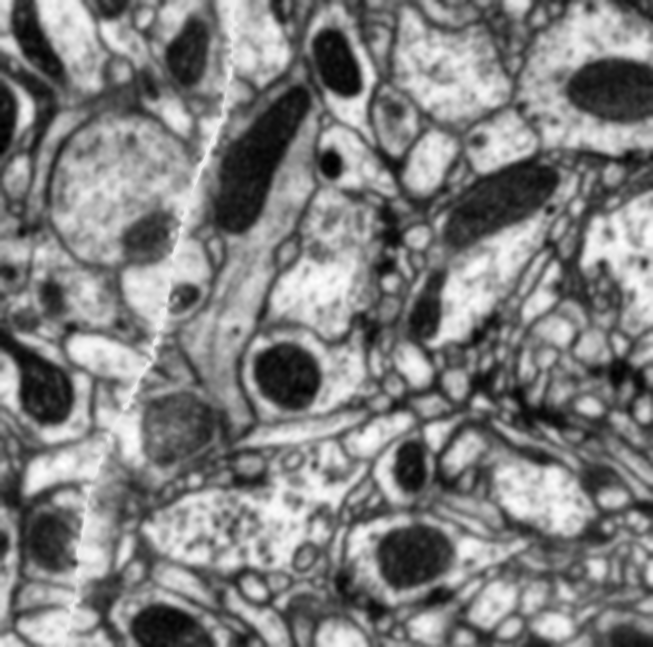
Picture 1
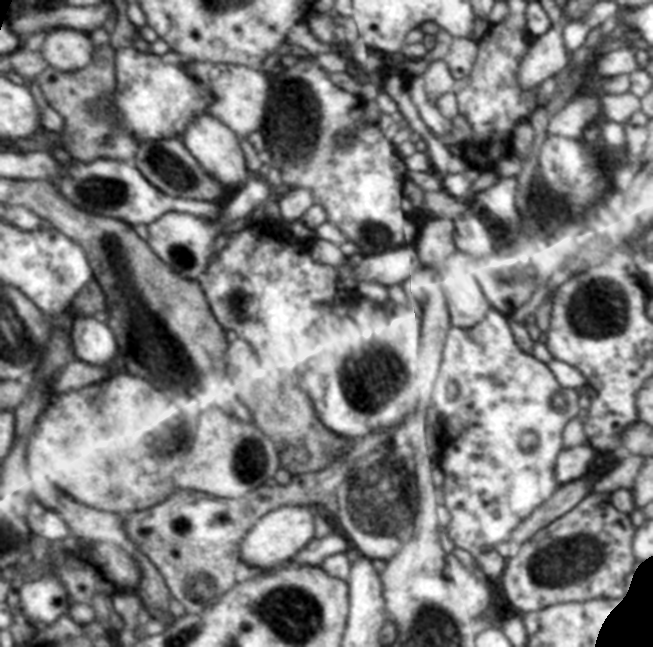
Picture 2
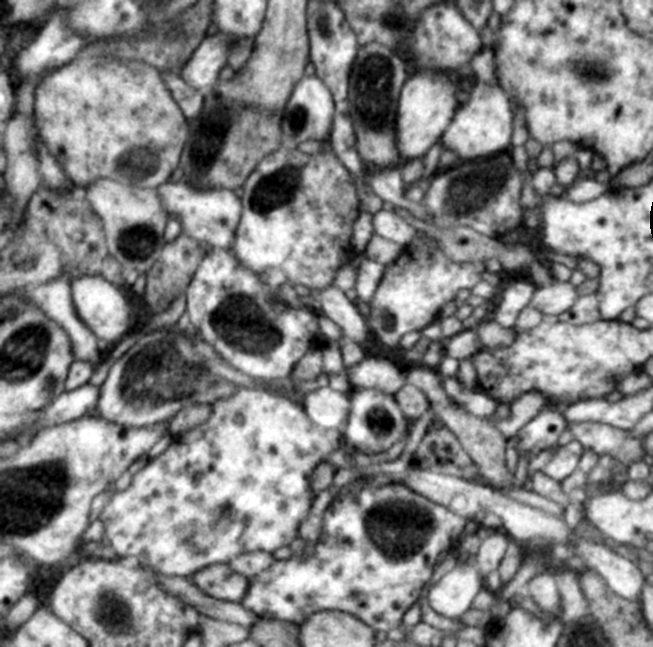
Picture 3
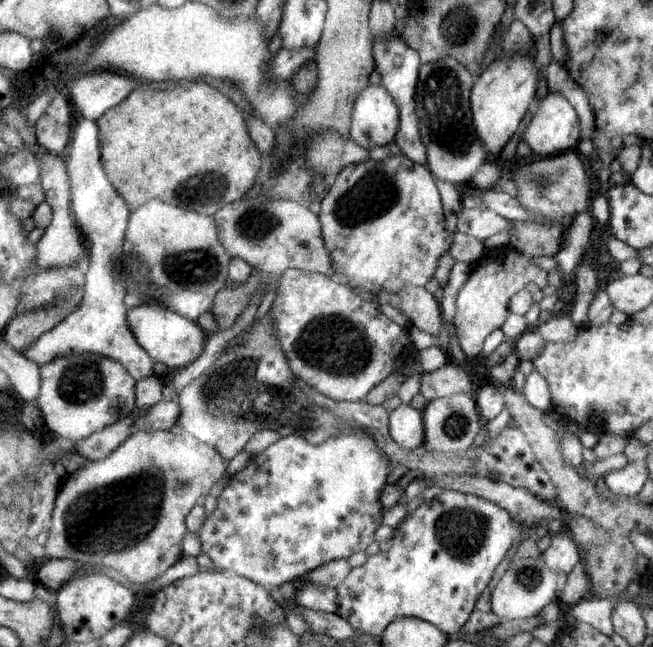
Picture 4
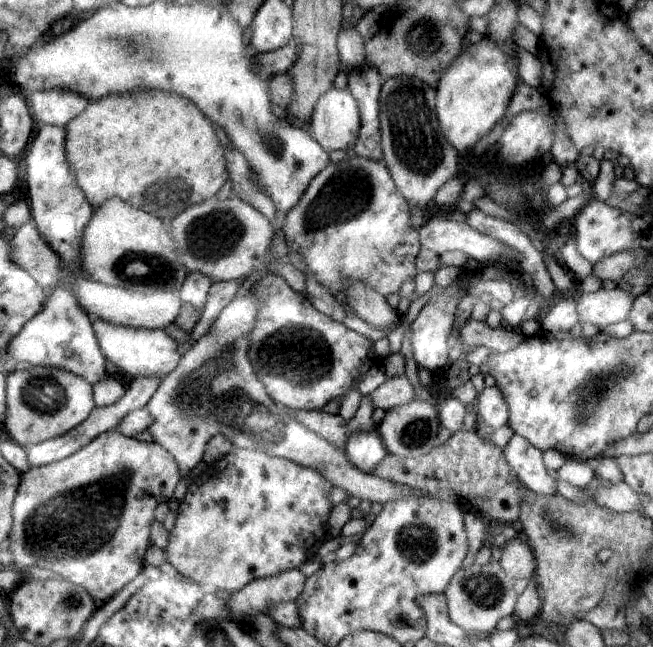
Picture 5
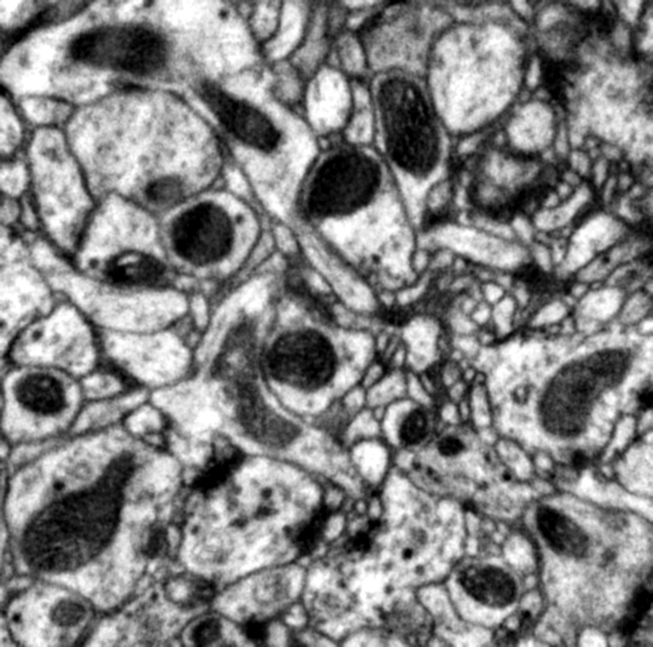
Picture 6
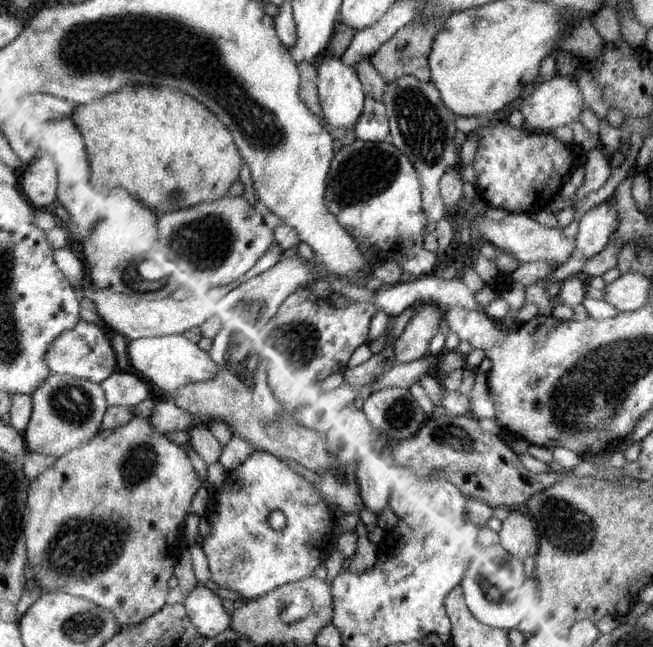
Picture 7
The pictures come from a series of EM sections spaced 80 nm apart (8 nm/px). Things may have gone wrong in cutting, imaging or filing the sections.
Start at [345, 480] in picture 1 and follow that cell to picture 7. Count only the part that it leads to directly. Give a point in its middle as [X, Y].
[246, 554]

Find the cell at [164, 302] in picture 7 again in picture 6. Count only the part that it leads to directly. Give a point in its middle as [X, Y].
[127, 311]

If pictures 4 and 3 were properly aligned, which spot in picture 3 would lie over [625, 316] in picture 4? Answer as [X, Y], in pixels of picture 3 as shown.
[556, 316]

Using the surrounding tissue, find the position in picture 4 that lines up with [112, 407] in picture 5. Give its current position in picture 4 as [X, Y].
[153, 401]

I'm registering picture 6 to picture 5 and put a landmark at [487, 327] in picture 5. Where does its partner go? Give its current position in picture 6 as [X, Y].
[476, 325]

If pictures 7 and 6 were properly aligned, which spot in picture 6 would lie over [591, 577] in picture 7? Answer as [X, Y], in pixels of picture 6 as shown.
[600, 591]

